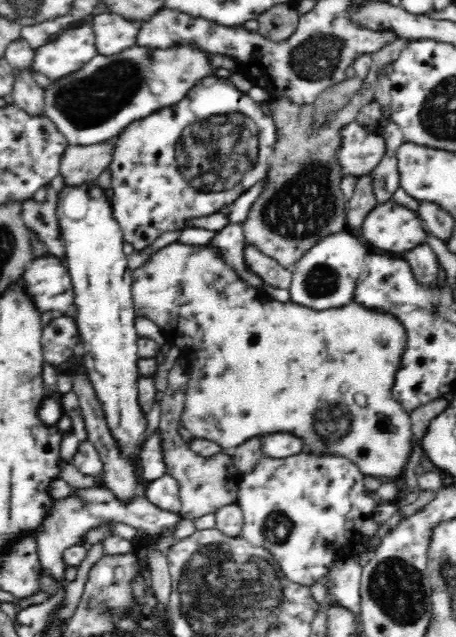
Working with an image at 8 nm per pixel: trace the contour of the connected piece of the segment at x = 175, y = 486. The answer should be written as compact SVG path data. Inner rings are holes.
M169 474L150 481L142 494L161 510L177 514L181 512L180 486L177 480Z

